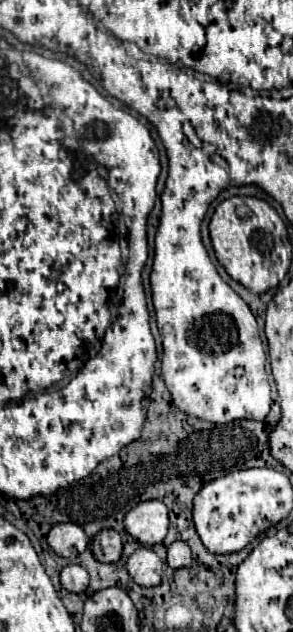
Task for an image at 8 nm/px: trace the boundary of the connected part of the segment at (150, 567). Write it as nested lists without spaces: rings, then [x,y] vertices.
[[[141,547],[129,557],[127,571],[137,585],[155,587],[161,583],[161,577],[163,577],[163,561],[153,549]]]

